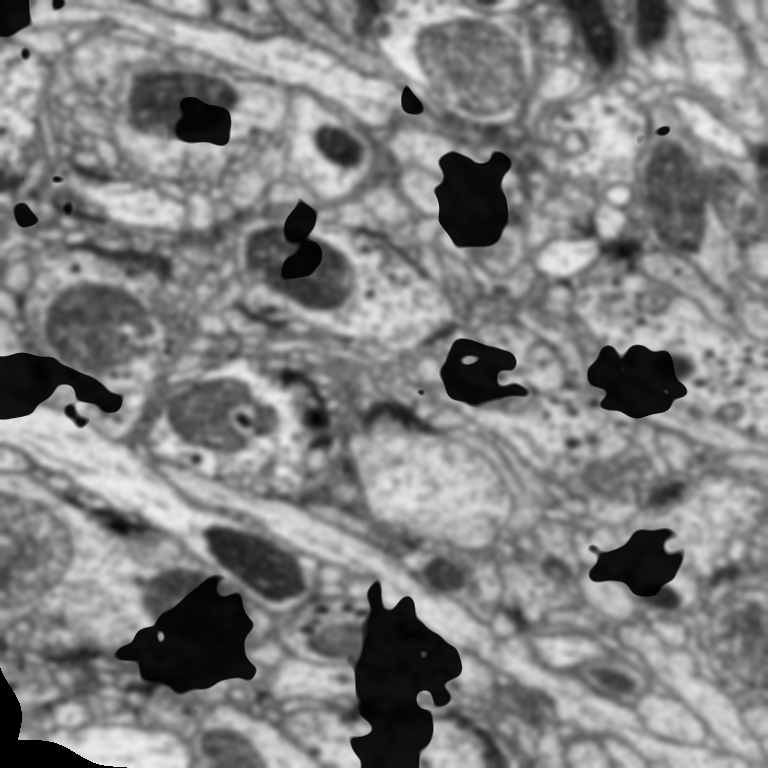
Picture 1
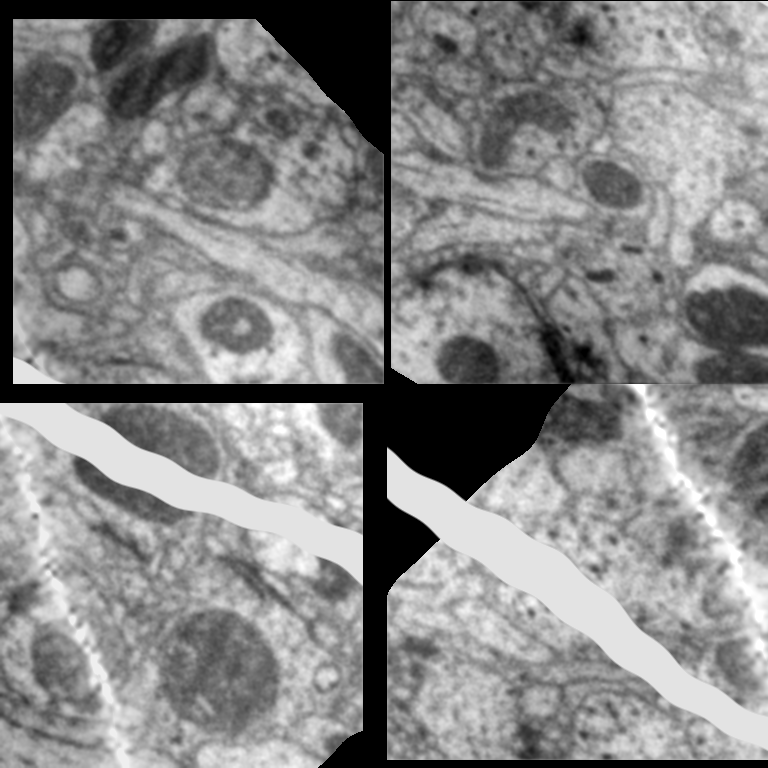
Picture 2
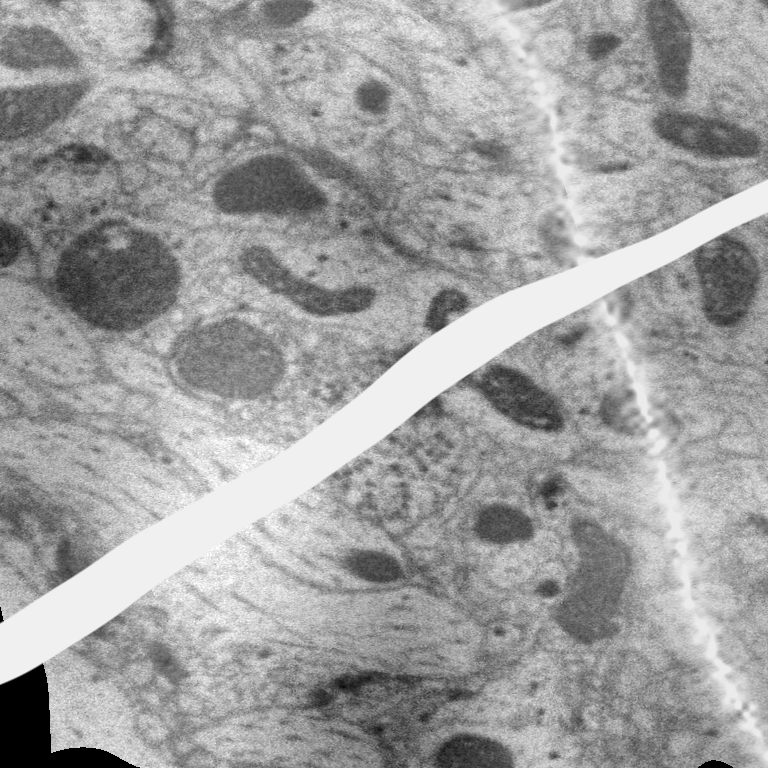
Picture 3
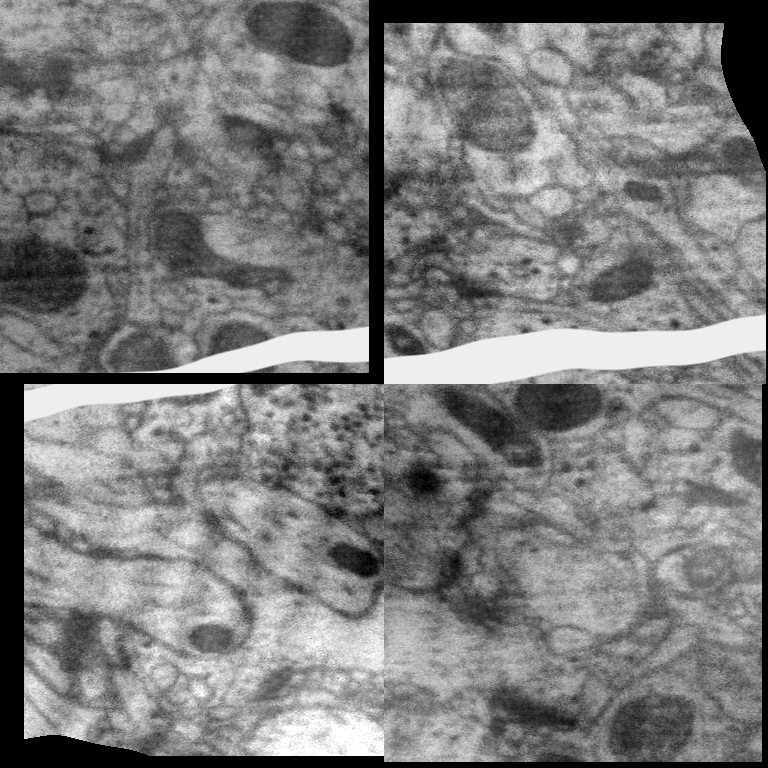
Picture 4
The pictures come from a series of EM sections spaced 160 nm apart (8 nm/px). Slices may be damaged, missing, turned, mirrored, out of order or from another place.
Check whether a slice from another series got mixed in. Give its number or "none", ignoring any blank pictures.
none

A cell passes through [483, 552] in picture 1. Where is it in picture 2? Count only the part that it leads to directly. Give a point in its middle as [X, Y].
[559, 175]

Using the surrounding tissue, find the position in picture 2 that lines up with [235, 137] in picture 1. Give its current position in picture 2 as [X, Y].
[295, 407]

